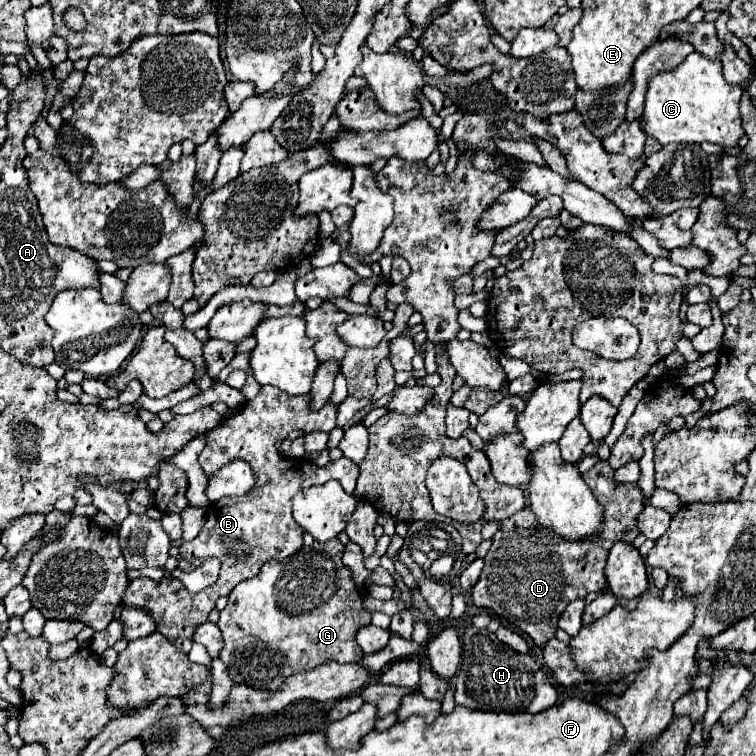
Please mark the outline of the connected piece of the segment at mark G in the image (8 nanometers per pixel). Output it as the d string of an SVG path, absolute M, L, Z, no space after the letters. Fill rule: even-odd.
M338 537L330 539L328 543L314 543L310 549L302 547L298 553L290 555L286 561L268 561L262 571L258 573L258 577L252 577L252 579L246 579L242 583L238 583L230 595L228 595L228 605L220 611L220 621L216 623L222 631L222 637L224 637L224 649L220 651L220 659L226 663L228 671L230 671L230 677L234 683L244 683L248 687L254 687L254 689L266 689L266 691L276 691L286 677L298 673L298 671L310 671L318 665L324 665L328 661L338 661L338 663L358 663L364 653L362 649L358 649L358 643L356 643L356 633L370 623L370 613L364 609L364 603L362 603L362 595L360 591L356 589L354 581L352 581L352 573L350 569L342 563L342 551L344 551L344 545L340 543Z

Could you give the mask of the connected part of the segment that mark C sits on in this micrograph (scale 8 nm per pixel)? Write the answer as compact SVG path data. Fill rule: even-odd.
M690 53L678 67L658 73L648 81L644 105L644 133L660 145L710 141L720 147L736 147L744 135L740 117L740 85L730 85L722 77L720 61L710 61L702 53Z

